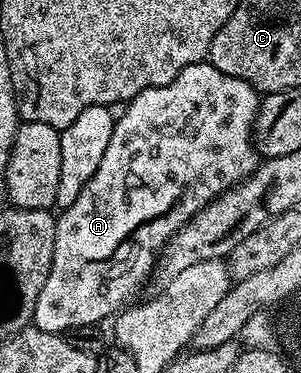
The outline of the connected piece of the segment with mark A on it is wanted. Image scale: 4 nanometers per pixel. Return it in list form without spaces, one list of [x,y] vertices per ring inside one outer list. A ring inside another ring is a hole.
[[[210,62],[185,66],[185,70],[181,70],[181,74],[177,74],[177,78],[173,78],[173,82],[169,82],[160,88],[147,88],[141,94],[132,98],[129,111],[122,116],[120,121],[115,122],[113,138],[109,138],[109,146],[105,149],[105,155],[97,166],[97,174],[93,174],[93,178],[89,178],[89,182],[85,182],[85,190],[81,190],[81,194],[77,194],[77,202],[73,202],[68,208],[62,209],[58,213],[55,222],[55,237],[53,238],[53,262],[49,270],[49,278],[45,278],[45,286],[41,286],[41,294],[37,298],[34,327],[46,332],[65,334],[73,326],[102,325],[103,320],[108,319],[110,321],[112,317],[127,308],[136,299],[134,296],[138,294],[143,279],[150,272],[152,275],[163,247],[171,241],[171,237],[182,230],[206,204],[216,200],[228,188],[233,188],[236,184],[246,180],[255,171],[257,153],[253,139],[253,129],[255,117],[259,114],[260,103],[260,93],[252,84],[217,70]]]

